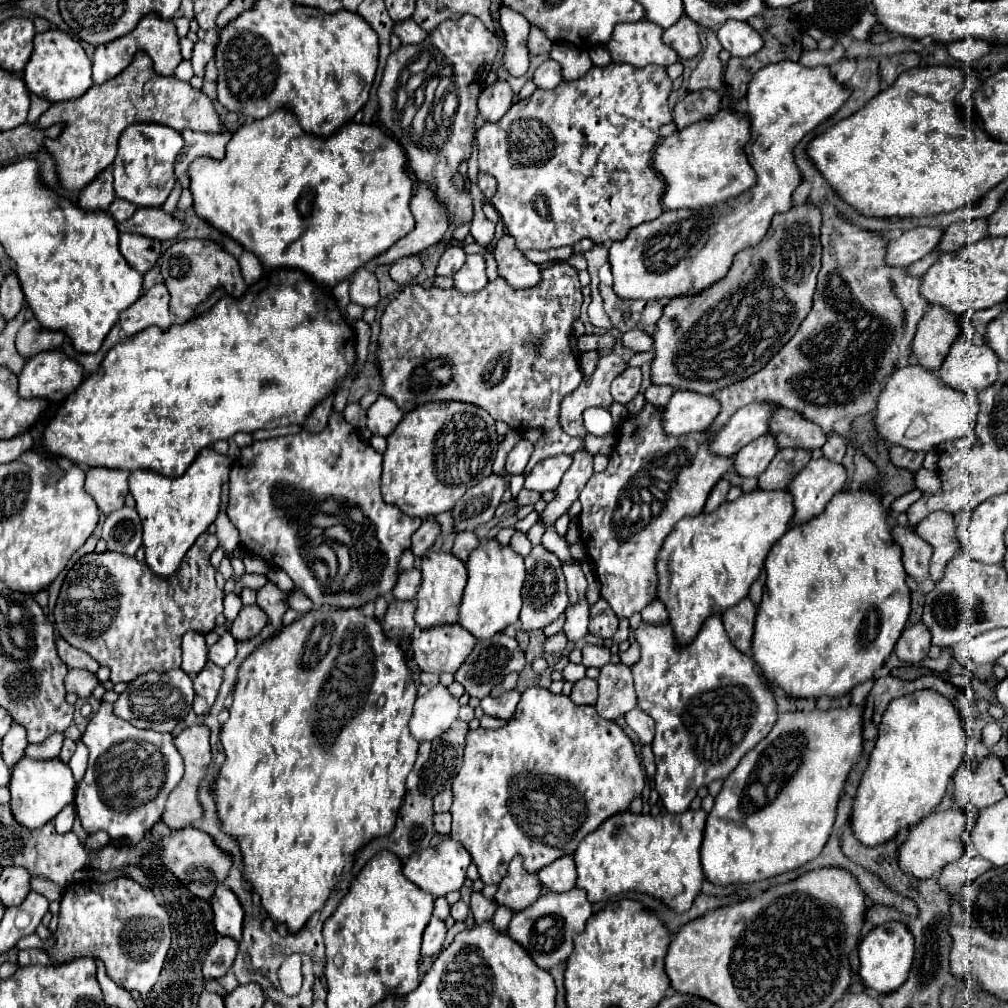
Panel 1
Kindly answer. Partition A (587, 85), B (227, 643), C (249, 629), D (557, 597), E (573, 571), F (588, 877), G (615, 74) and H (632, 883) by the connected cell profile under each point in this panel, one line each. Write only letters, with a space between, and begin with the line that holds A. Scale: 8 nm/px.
A G
B
C
D
E
F H

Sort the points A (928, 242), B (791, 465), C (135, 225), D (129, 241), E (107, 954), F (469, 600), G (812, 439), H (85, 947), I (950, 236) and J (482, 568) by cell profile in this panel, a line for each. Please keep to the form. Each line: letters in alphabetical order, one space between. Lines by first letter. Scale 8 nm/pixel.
A
B
C
D
E H
F J
G
I

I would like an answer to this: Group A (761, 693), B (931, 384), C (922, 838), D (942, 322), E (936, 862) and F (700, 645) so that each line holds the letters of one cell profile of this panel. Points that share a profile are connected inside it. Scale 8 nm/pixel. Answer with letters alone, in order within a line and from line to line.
A F
B
C E
D

